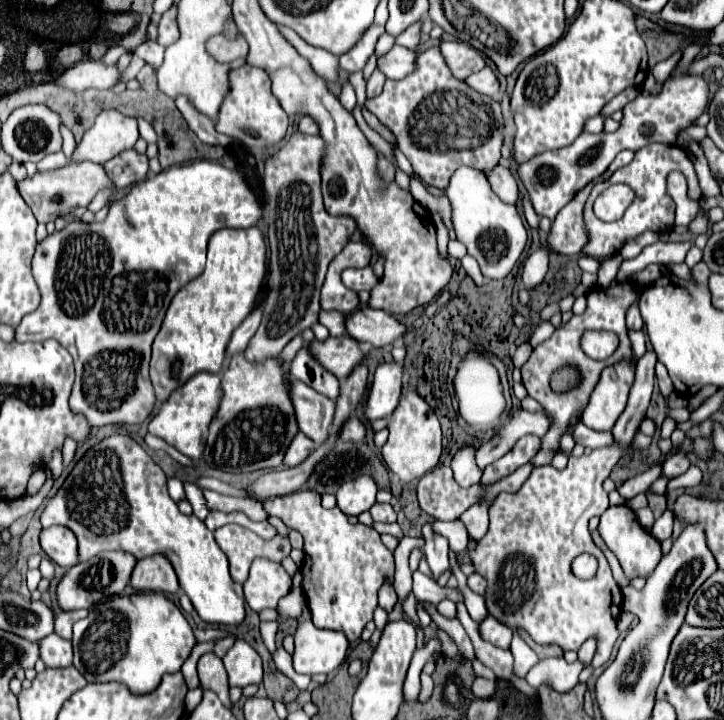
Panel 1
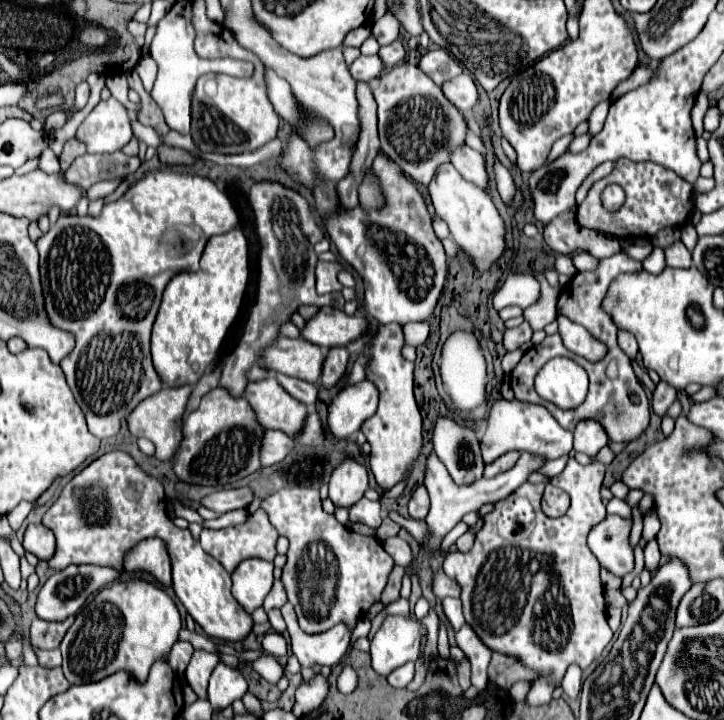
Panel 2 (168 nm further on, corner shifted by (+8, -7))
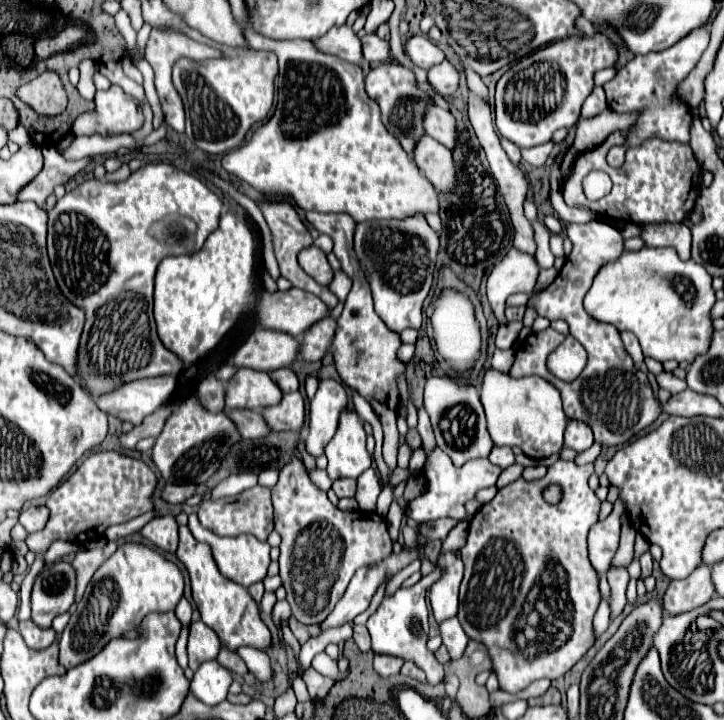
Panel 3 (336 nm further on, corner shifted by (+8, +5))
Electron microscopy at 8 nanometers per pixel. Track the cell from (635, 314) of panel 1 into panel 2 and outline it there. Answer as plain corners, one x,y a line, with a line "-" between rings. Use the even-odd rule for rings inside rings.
620,330
620,332
618,332
618,344
620,344
620,348
622,348
630,358
636,358
636,356
638,356
638,344
636,344
636,336
634,336
632,332

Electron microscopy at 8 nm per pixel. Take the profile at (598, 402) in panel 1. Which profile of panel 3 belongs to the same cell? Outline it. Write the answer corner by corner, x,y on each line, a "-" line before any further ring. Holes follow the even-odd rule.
570,420
568,428
566,428
566,436
564,436
564,446
576,450
578,454
588,450
594,444
594,436
592,430
578,420

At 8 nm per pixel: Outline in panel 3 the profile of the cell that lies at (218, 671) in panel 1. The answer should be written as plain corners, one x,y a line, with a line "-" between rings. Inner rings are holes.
200,620
190,624
190,634
188,634
188,662
190,668
196,670
202,662
214,660
220,652
220,640
216,632
212,632
206,624

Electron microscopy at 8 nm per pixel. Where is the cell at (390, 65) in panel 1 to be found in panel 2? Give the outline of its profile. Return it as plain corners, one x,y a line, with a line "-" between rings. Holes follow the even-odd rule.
360,56
358,60
354,60
354,64
350,66
350,72
356,80
364,80
364,82
374,82
378,76
382,76
384,72
384,62
382,58
376,56

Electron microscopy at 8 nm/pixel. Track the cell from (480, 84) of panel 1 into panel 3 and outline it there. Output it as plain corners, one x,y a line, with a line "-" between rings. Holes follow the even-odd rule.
440,62
428,70
428,82
442,94
448,96
458,88
458,70
448,62

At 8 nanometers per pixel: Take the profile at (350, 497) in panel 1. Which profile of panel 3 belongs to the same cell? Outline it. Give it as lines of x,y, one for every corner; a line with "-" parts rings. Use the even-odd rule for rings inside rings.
342,410
338,430
326,446
326,458
332,480
336,476
356,478
364,468
370,468
372,458
366,450
366,432
356,410

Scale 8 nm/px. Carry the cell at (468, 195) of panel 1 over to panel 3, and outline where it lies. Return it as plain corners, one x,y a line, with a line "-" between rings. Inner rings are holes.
428,134
414,144
412,160
436,190
452,190
456,186
452,152
440,142
432,140

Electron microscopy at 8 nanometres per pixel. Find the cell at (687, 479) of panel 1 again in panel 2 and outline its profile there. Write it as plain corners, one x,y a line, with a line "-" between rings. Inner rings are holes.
653,505
644,516
642,537
647,542
652,540
656,537
660,527
661,523
658,519
656,508

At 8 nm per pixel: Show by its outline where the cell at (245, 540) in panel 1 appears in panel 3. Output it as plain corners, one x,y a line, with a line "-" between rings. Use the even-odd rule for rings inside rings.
254,486
232,500
228,500
228,498
218,498
218,500
204,498
200,508
198,508
198,518
206,528
212,528
212,532
216,532
218,536
240,536
240,534
248,532
248,534
256,536
258,540
266,540
268,534
274,530
270,496
272,496
270,486

